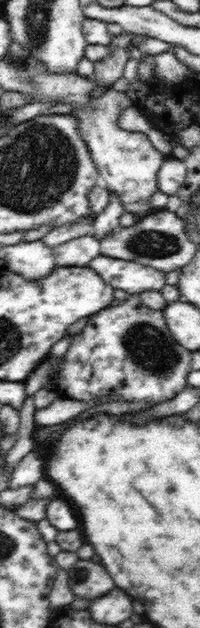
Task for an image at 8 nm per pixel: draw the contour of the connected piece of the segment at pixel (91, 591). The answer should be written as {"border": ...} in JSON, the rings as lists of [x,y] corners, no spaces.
{"border":[[[79,559],[67,573],[70,589],[77,598],[92,601],[114,589],[114,581],[106,569],[90,560]]]}

